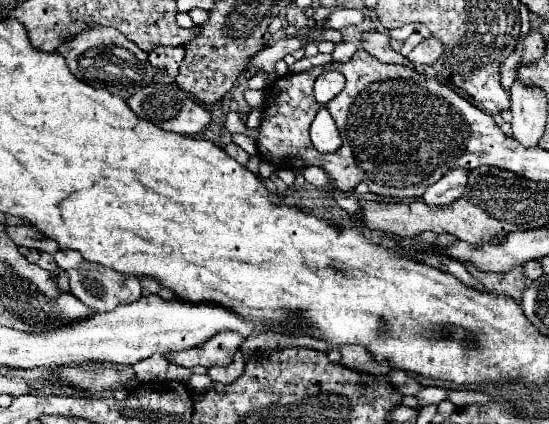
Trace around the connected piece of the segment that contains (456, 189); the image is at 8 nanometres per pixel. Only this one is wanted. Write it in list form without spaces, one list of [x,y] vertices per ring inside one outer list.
[[[454,168],[450,172],[446,172],[438,182],[434,182],[426,190],[422,200],[432,208],[446,208],[462,196],[462,192],[466,188],[466,180],[468,180],[468,172],[462,168]]]

